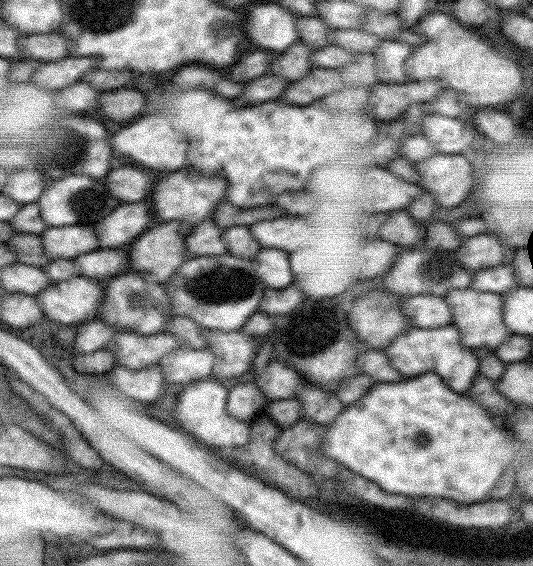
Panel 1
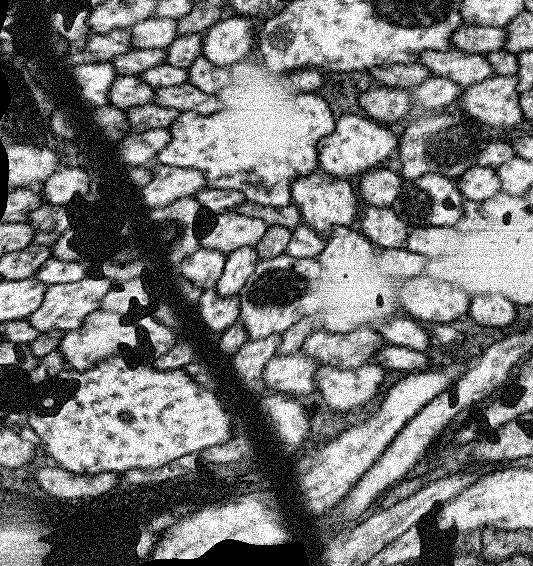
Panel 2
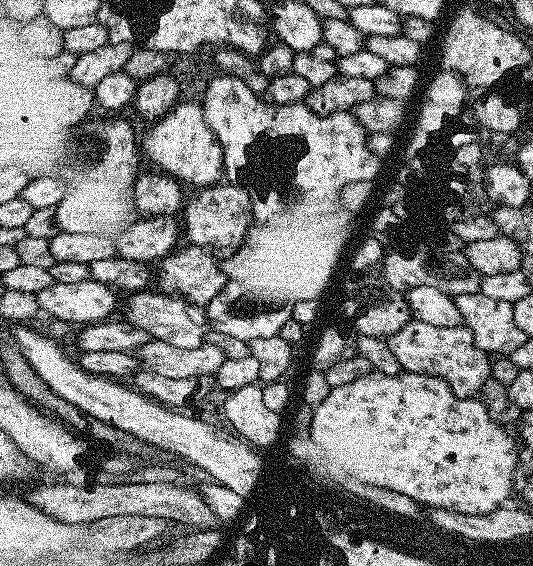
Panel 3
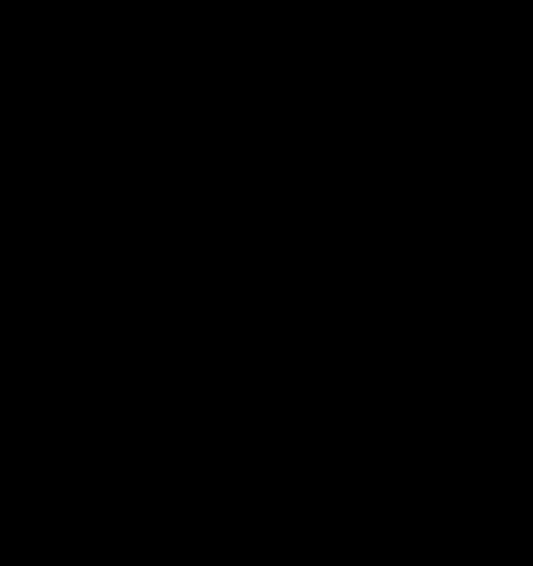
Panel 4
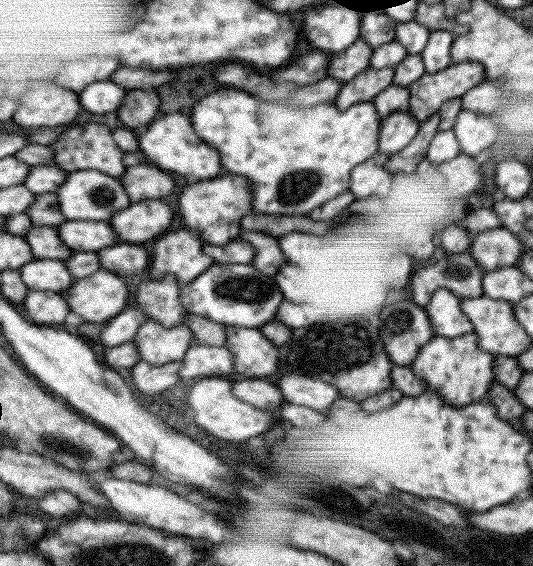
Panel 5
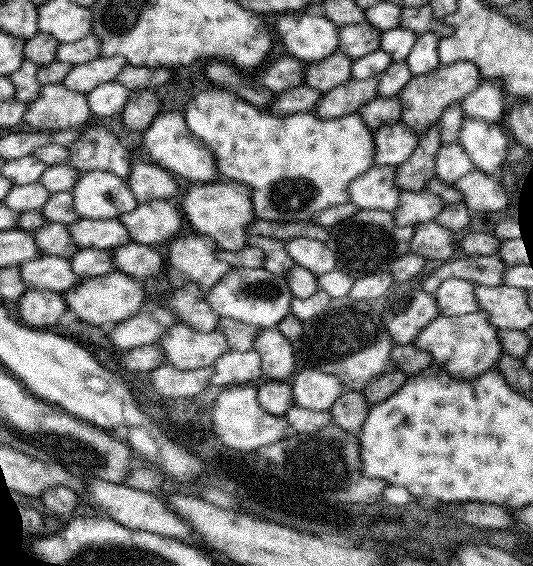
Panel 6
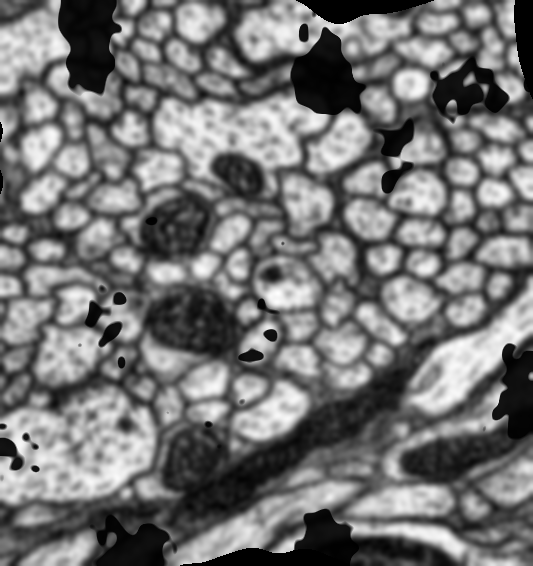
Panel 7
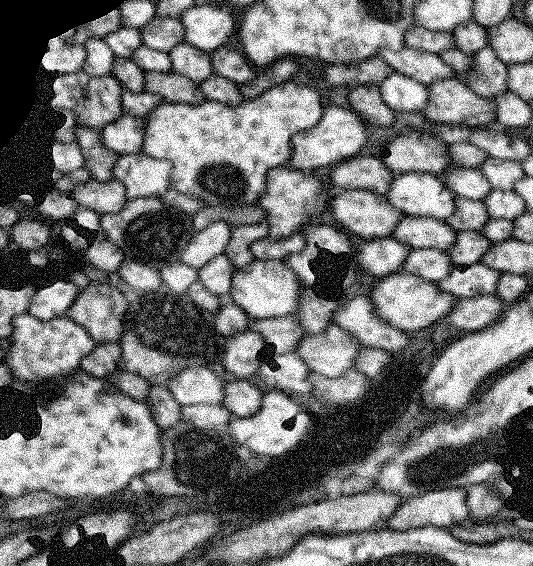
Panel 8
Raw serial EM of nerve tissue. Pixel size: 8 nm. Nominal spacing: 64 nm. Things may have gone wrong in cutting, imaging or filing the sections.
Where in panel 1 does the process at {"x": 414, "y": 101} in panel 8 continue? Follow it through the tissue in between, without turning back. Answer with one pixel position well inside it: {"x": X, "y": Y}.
{"x": 77, "y": 98}

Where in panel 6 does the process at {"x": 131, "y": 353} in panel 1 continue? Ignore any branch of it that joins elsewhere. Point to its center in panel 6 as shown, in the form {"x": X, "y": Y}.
{"x": 187, "y": 350}

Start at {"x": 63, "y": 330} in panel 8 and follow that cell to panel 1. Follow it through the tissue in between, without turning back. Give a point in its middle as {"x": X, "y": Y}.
{"x": 412, "y": 352}

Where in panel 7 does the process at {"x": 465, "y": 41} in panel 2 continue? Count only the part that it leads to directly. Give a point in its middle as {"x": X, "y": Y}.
{"x": 429, "y": 24}

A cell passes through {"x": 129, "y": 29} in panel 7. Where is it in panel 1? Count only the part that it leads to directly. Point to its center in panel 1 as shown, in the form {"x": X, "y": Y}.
{"x": 354, "y": 41}

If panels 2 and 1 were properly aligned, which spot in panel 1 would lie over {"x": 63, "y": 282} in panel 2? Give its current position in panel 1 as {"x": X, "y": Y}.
{"x": 493, "y": 292}

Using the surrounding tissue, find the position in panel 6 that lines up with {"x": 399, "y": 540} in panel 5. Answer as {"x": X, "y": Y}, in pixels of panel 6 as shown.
{"x": 414, "y": 551}

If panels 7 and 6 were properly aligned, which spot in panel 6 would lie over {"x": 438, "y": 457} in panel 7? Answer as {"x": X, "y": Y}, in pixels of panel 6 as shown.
{"x": 83, "y": 452}

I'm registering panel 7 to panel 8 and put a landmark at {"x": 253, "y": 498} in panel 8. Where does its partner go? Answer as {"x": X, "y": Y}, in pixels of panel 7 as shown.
{"x": 228, "y": 495}

